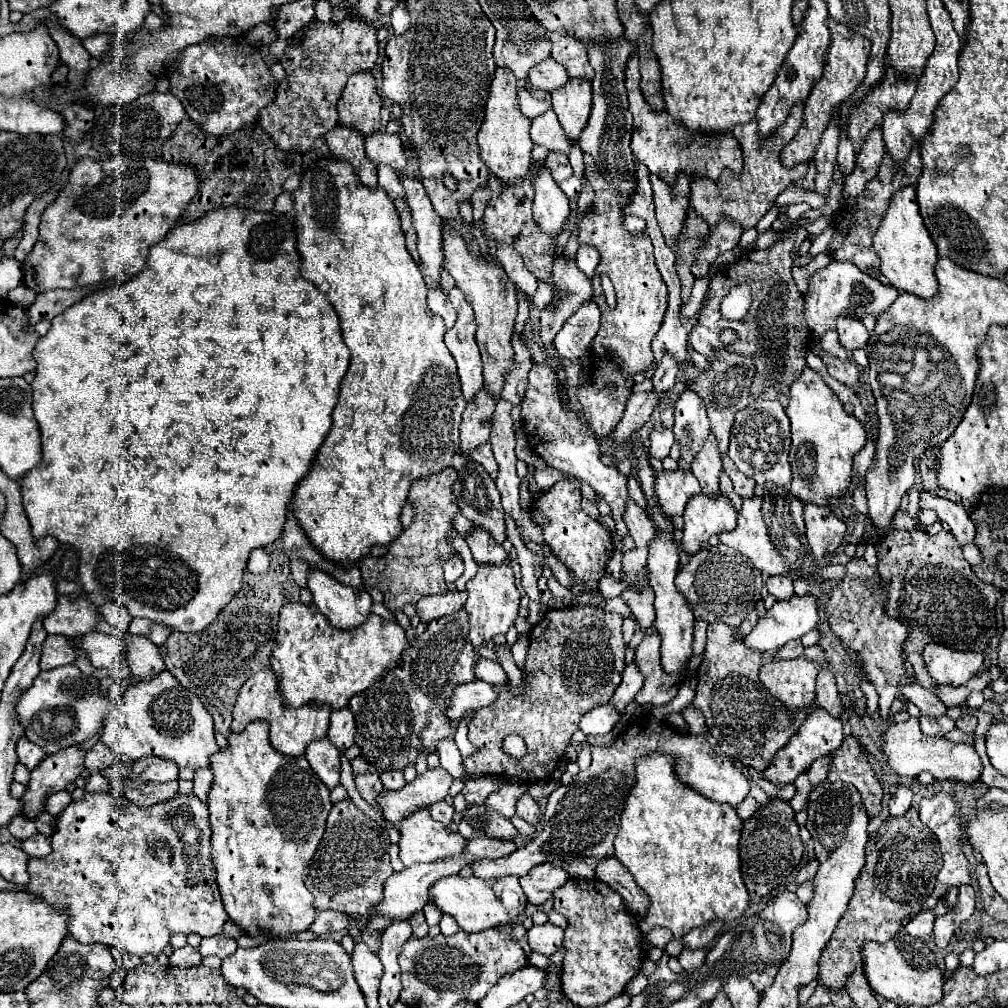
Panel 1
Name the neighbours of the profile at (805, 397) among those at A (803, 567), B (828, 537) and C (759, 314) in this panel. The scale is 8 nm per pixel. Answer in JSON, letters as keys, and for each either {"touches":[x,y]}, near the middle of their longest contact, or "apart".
{"A":{"touches":[795,496]},"B":{"touches":[820,505]},"C":{"touches":[795,380]}}

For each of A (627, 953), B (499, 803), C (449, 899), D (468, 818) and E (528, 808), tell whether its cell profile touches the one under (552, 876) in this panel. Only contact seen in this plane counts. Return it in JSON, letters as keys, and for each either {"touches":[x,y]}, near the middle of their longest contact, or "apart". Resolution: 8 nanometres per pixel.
{"A":{"touches":[560,886]},"B":"apart","C":{"touches":[523,891]},"D":"apart","E":"apart"}

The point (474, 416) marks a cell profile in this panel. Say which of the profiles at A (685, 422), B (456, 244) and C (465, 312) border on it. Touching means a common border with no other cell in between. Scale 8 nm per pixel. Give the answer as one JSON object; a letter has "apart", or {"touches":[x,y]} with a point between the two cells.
{"A":"apart","B":{"touches":[489,394]},"C":{"touches":[475,395]}}

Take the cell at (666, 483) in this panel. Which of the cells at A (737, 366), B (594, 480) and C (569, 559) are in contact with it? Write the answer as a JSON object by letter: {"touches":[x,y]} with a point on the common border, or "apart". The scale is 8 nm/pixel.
{"A":"apart","B":"apart","C":"apart"}

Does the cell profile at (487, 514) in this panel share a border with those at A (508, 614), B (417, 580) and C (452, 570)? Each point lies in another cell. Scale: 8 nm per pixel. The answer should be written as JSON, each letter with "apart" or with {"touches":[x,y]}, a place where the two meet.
{"A":"apart","B":{"touches":[455,494]},"C":"apart"}

